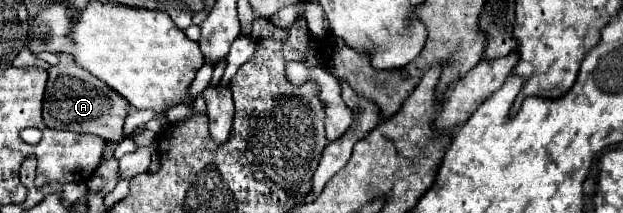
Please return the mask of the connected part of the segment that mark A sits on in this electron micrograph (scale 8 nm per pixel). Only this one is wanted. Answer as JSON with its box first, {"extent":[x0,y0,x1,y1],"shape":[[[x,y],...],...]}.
{"extent":[43,53,129,143],"shape":[[[61,53],[59,65],[49,69],[49,81],[43,99],[43,123],[49,129],[91,133],[105,141],[119,143],[123,139],[123,121],[127,117],[127,107],[129,103],[117,95],[117,91],[79,67],[69,53]]]}

